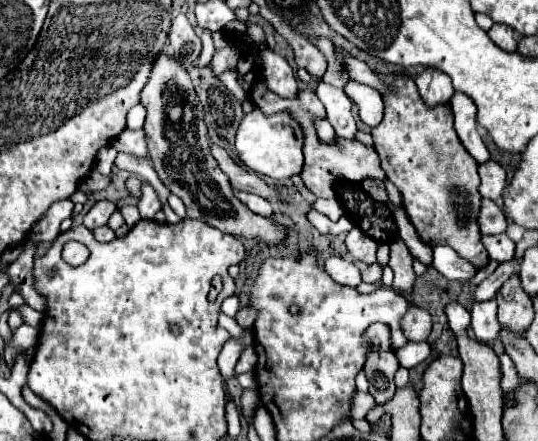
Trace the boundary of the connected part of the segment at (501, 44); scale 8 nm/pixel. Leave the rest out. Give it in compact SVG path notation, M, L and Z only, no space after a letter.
M495 23L491 29L489 29L489 33L487 33L489 37L491 37L491 41L499 47L499 49L503 49L503 51L515 51L517 49L517 39L515 39L515 31L511 31L511 27L499 27L499 23Z

